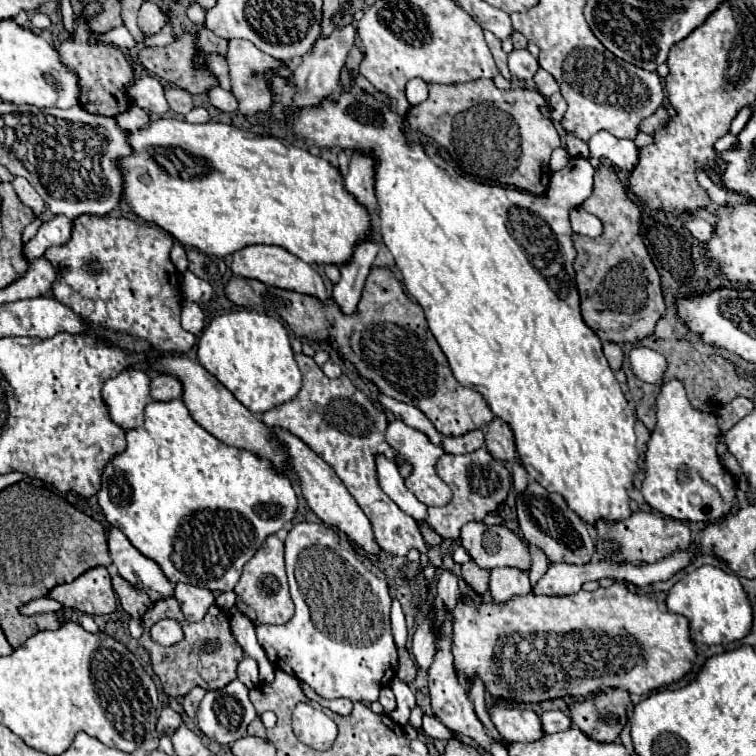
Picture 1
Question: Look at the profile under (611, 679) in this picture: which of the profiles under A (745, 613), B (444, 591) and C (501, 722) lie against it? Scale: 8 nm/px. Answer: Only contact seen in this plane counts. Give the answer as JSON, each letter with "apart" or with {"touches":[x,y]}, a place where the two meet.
{"A":{"touches":[689,624]},"B":{"touches":[456,607]},"C":{"touches":[509,701]}}

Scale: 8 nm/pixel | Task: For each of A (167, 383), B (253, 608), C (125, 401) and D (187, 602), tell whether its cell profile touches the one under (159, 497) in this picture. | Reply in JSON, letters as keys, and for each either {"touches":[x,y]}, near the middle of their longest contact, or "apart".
{"A":{"touches":[164,401]},"B":{"touches":[250,560]},"C":{"touches":[143,419]},"D":{"touches":[195,586]}}

